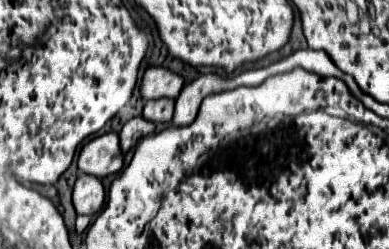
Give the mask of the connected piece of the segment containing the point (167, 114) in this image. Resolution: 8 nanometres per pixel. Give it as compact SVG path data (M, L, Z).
M158 98L148 100L142 116L154 124L168 124L174 116L174 98Z

